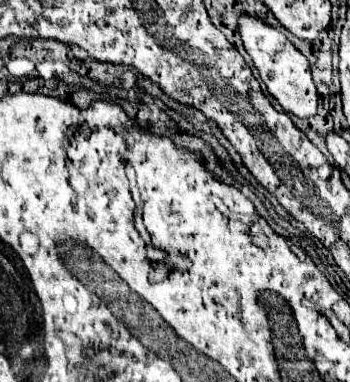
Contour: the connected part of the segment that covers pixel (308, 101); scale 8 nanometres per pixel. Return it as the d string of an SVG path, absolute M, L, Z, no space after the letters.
M243 16L239 18L239 32L243 36L243 44L247 54L253 58L255 68L259 70L261 80L265 82L269 94L281 104L281 108L289 114L295 114L299 118L309 118L317 114L317 90L311 80L311 70L307 58L273 26L267 26L265 22Z

